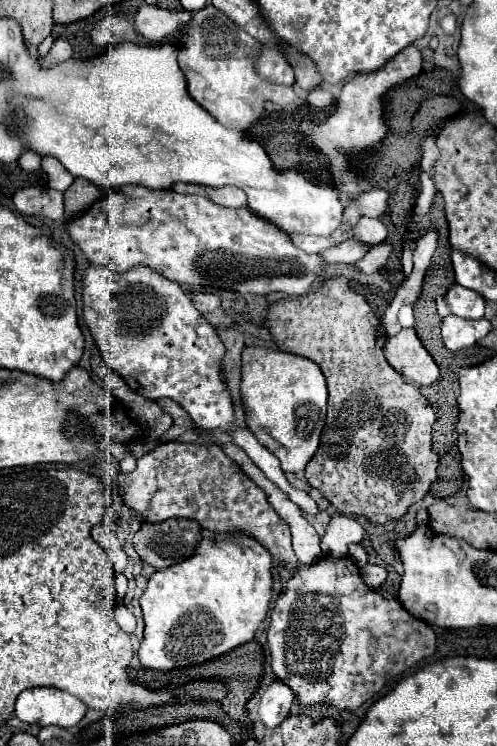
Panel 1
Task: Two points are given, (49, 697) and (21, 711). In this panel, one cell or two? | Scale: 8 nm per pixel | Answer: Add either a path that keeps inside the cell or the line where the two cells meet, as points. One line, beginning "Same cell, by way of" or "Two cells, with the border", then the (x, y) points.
Same cell, by way of (33, 703), (21, 710)

